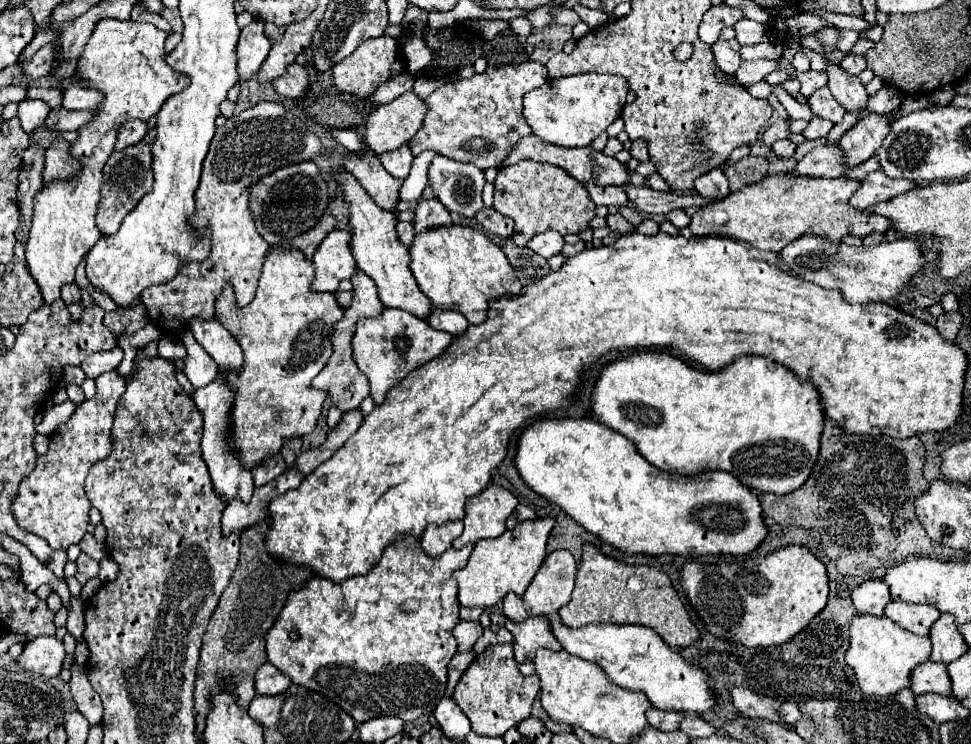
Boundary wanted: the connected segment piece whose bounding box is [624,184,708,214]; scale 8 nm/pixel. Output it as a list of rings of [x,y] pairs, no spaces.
[[[624,184],[624,192],[628,194],[630,204],[646,214],[668,214],[676,208],[688,208],[688,206],[706,206],[708,200],[702,196],[690,196],[684,192],[656,192],[648,186],[636,188],[632,184]]]

